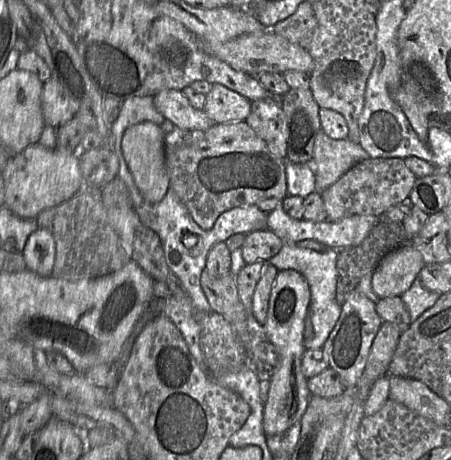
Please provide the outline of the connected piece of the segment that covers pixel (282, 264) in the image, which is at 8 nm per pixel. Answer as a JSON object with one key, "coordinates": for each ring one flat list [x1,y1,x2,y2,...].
{"coordinates":[[285,243,281,250,266,263,275,266,279,271,296,270,307,280,310,288,309,313,313,325,312,341,306,341,304,346,308,350,321,349,332,332,341,313,341,305,336,300,337,287,337,258,338,250,328,248,316,251,298,247,294,243]]}

